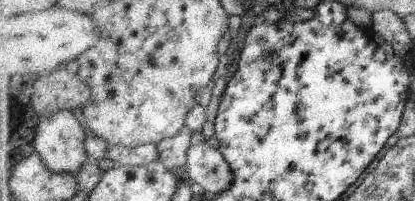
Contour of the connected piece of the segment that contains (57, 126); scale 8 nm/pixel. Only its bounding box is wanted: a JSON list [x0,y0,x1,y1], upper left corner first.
[35,110,92,175]

